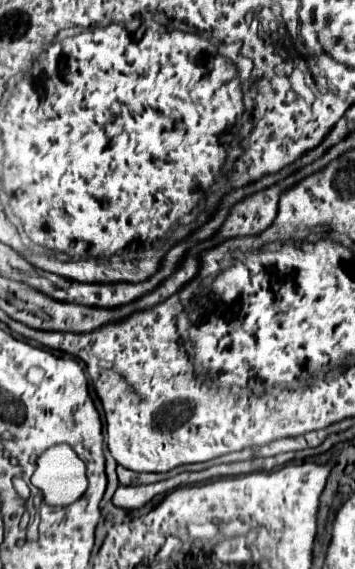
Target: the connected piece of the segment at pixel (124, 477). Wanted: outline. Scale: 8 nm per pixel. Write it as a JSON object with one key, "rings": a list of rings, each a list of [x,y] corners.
{"rings":[[[117,466],[117,476],[119,476],[119,482],[125,484],[125,486],[139,486],[139,484],[151,484],[151,482],[159,482],[169,478],[174,472],[167,473],[141,473],[133,472],[133,470],[127,470],[123,466]]]}

